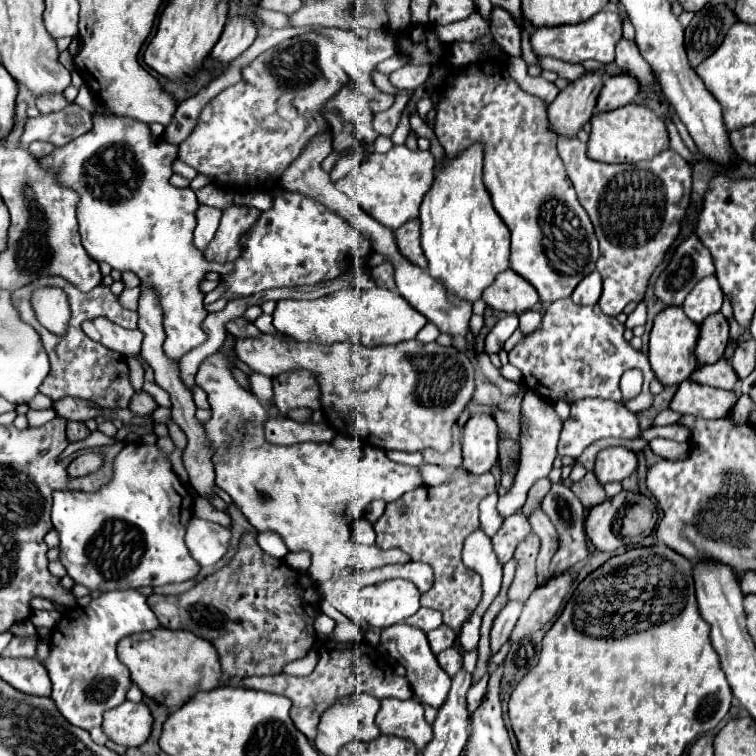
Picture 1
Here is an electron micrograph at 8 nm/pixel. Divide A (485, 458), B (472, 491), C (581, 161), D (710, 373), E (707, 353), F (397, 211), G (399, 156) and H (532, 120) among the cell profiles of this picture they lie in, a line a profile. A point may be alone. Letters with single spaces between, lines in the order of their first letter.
A
B
C
D
E
F G
H

